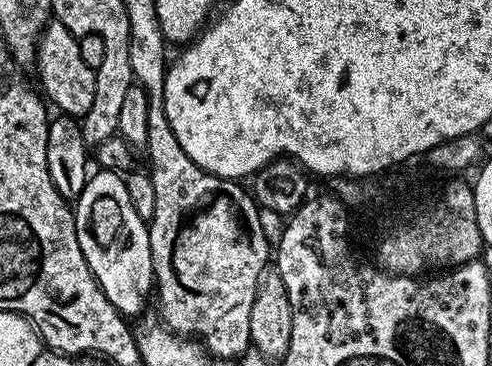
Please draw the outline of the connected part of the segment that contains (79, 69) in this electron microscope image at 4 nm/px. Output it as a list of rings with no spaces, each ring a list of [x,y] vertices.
[[[52,19],[43,28],[43,33],[39,36],[34,68],[39,69],[38,84],[46,100],[52,106],[55,104],[60,114],[76,119],[82,119],[86,115],[96,94],[97,73],[89,67],[89,63],[85,63],[85,59],[81,59],[79,38],[69,31],[69,27],[65,27],[65,23]]]

